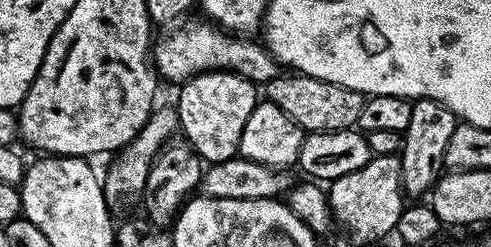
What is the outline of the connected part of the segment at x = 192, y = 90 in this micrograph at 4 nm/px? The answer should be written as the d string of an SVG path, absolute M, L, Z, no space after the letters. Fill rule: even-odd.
M204 71L180 84L175 102L180 134L206 164L222 163L234 158L241 150L243 125L257 108L258 88L238 72Z

